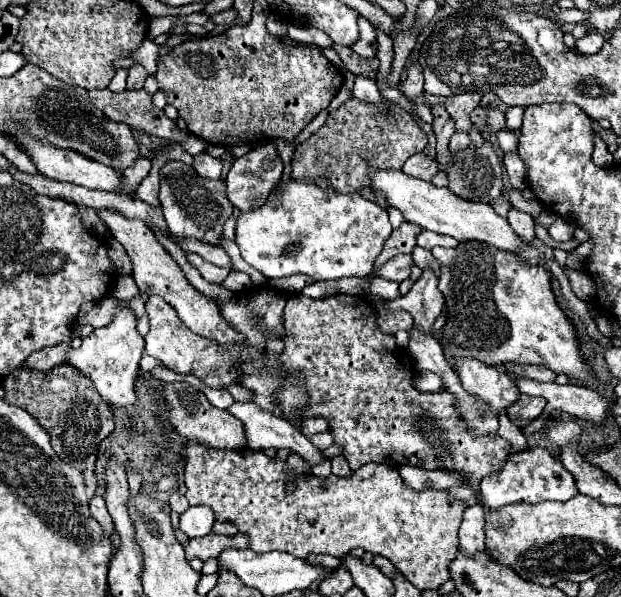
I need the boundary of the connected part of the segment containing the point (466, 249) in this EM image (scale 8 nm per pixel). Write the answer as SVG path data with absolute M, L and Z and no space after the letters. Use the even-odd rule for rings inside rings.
M468 240L466 244L458 242L456 248L432 248L432 256L438 260L440 264L440 292L444 294L446 298L446 326L442 328L442 348L444 348L444 356L446 360L452 364L454 368L454 362L458 358L478 358L480 362L488 364L488 366L502 366L502 364L510 364L510 362L516 362L516 364L542 364L550 370L554 370L556 374L566 374L570 378L578 378L578 380L588 380L590 374L586 370L586 364L578 352L578 338L576 338L576 332L574 332L574 326L570 324L570 320L564 316L564 312L560 310L560 306L556 304L556 298L552 294L552 288L550 288L550 274L540 268L540 266L530 266L530 264L524 264L524 260L514 254L514 252L502 252L500 248L490 248L488 244L478 244L476 240Z

